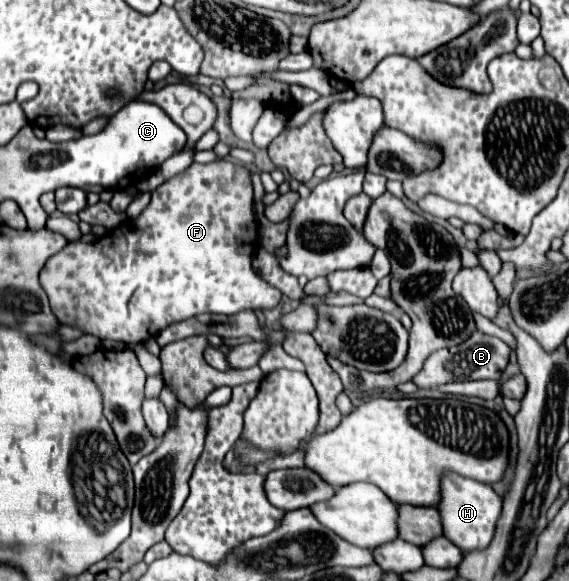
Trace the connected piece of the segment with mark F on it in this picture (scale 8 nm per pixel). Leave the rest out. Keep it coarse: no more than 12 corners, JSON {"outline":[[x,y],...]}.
{"outline":[[194,162],[40,272],[62,324],[146,342],[282,298],[252,184]]}

